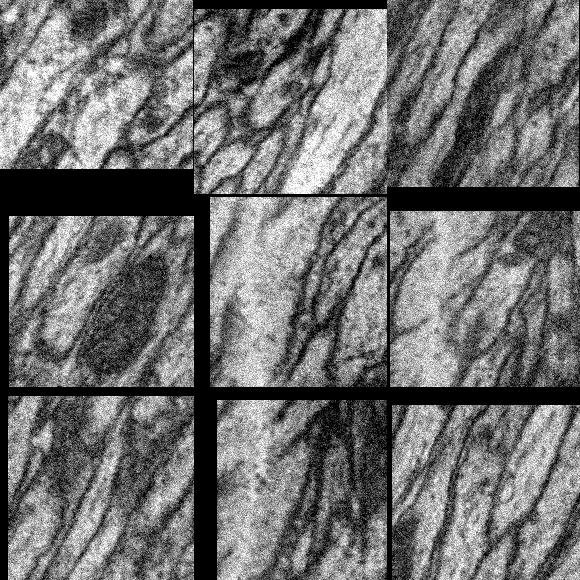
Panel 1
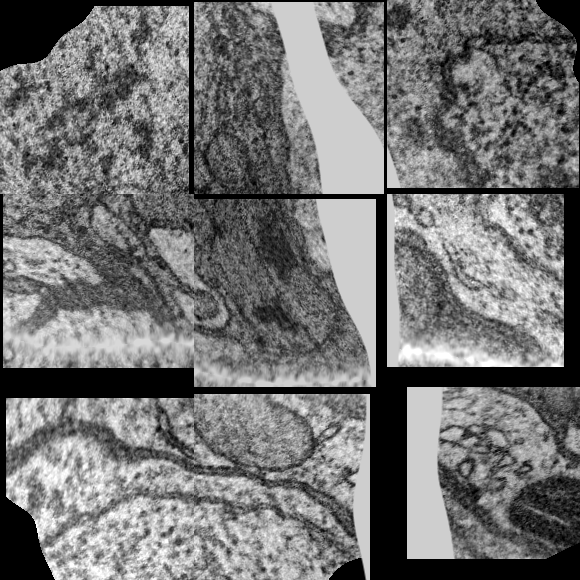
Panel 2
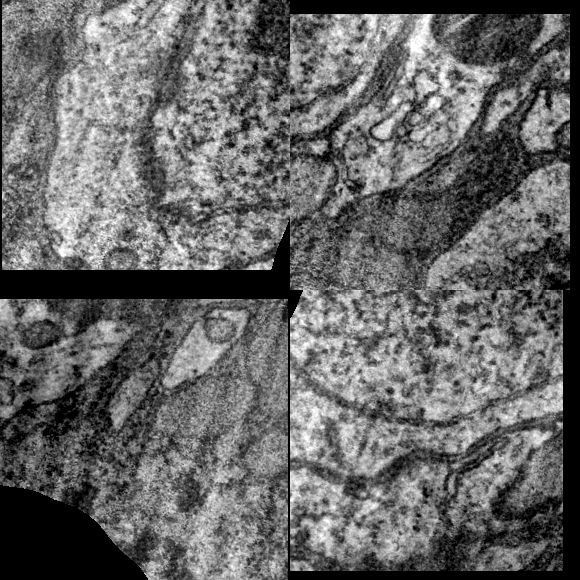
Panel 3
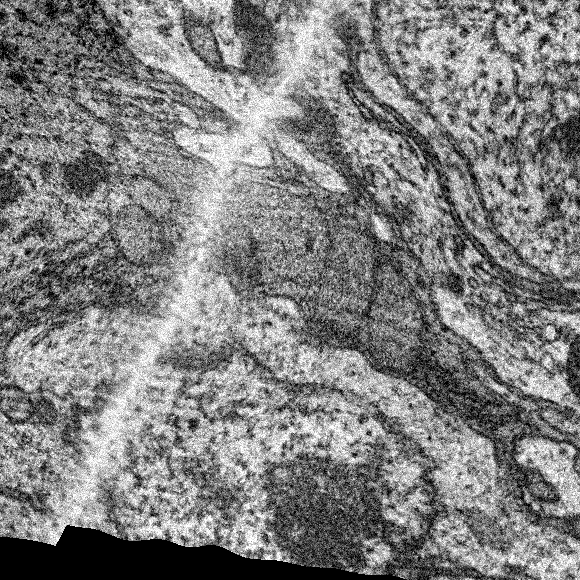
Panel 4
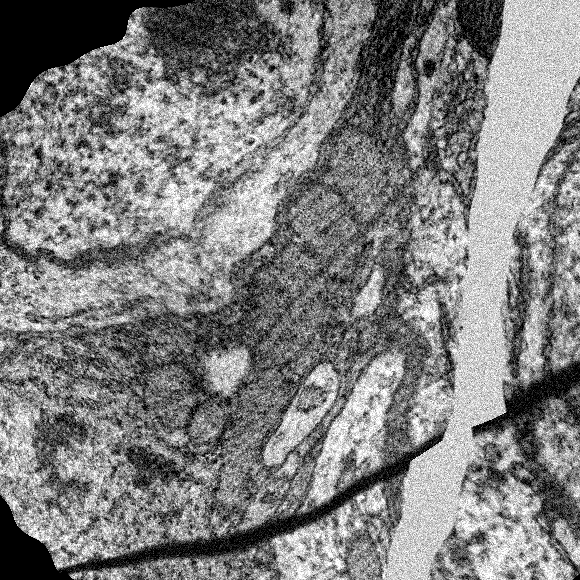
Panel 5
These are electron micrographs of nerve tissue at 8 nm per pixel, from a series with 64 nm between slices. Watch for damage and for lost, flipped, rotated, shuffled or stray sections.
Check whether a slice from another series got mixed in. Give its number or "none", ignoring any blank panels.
1

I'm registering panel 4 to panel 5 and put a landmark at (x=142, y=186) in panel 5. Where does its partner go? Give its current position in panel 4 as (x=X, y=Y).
(x=213, y=402)

